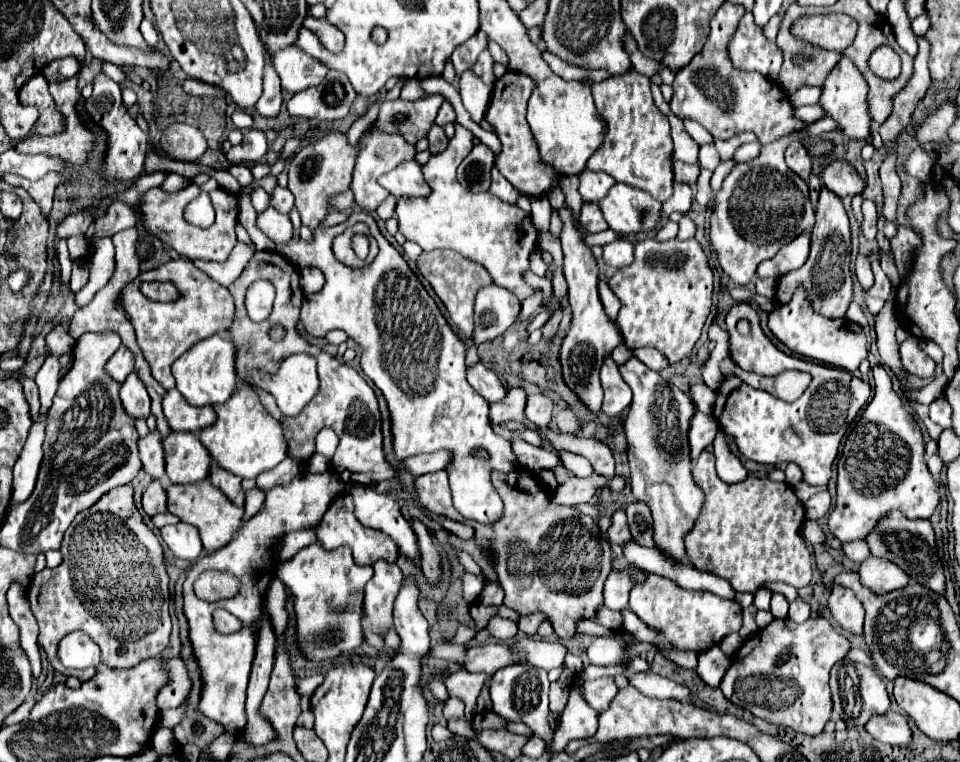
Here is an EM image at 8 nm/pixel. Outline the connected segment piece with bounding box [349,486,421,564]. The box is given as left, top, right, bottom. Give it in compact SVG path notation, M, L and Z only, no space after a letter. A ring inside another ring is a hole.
M353 486L349 494L355 500L355 516L367 526L381 530L383 534L395 538L399 550L413 562L421 564L421 552L417 546L417 536L411 524L403 518L399 504L389 494L377 494L367 486Z

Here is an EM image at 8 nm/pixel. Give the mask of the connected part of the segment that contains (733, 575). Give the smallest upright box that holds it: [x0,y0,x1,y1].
[685,452,811,592]

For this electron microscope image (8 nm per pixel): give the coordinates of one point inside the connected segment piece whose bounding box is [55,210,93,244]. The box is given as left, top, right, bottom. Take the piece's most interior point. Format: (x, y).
(78, 223)

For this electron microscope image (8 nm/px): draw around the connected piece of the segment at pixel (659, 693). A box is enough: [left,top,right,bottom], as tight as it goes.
[629,672,691,700]

